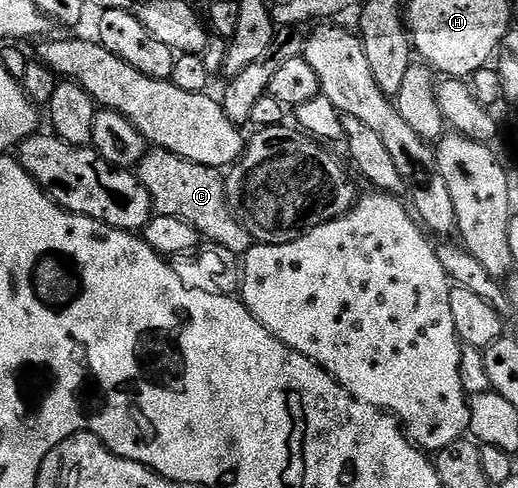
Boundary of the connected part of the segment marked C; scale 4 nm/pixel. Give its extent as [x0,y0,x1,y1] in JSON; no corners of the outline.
[136,149,255,257]

